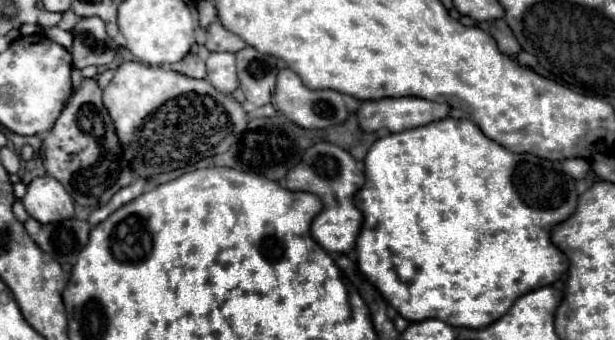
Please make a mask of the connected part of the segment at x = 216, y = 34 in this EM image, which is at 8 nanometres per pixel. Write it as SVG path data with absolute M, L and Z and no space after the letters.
M220 20L212 22L206 28L206 48L208 50L224 50L224 52L238 52L246 46L246 42L242 38L238 38L236 34L232 34L230 30L226 30L222 26Z

